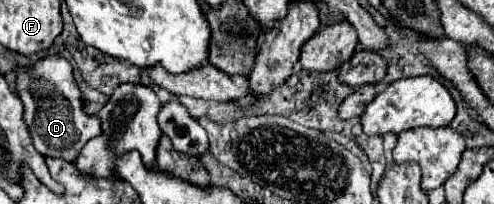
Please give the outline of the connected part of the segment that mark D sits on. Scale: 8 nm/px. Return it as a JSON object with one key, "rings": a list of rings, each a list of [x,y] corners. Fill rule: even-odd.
{"rings":[[[49,55],[35,65],[19,67],[17,71],[17,89],[19,99],[25,105],[25,123],[33,133],[33,143],[37,151],[45,157],[63,157],[75,161],[81,147],[101,133],[99,119],[95,115],[83,113],[83,97],[79,87],[73,81],[71,65],[59,55]]]}

